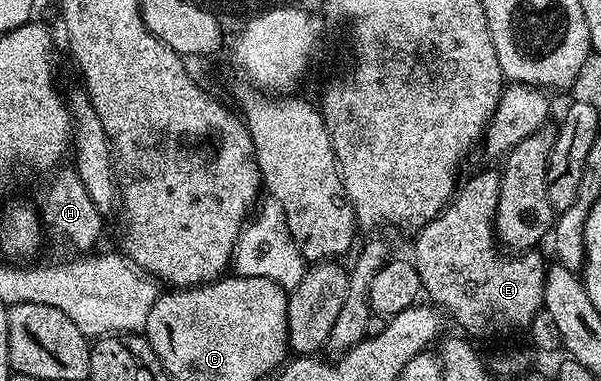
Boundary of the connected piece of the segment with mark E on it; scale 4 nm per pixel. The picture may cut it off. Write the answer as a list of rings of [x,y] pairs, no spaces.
[[[479,172],[466,180],[467,177],[439,216],[418,229],[413,263],[423,283],[426,299],[442,309],[450,319],[452,316],[468,332],[464,332],[468,337],[480,336],[483,340],[491,340],[494,336],[511,336],[522,328],[523,331],[530,329],[533,318],[542,309],[549,264],[543,261],[542,251],[539,250],[504,254],[497,247],[495,211],[499,197],[499,172]]]

